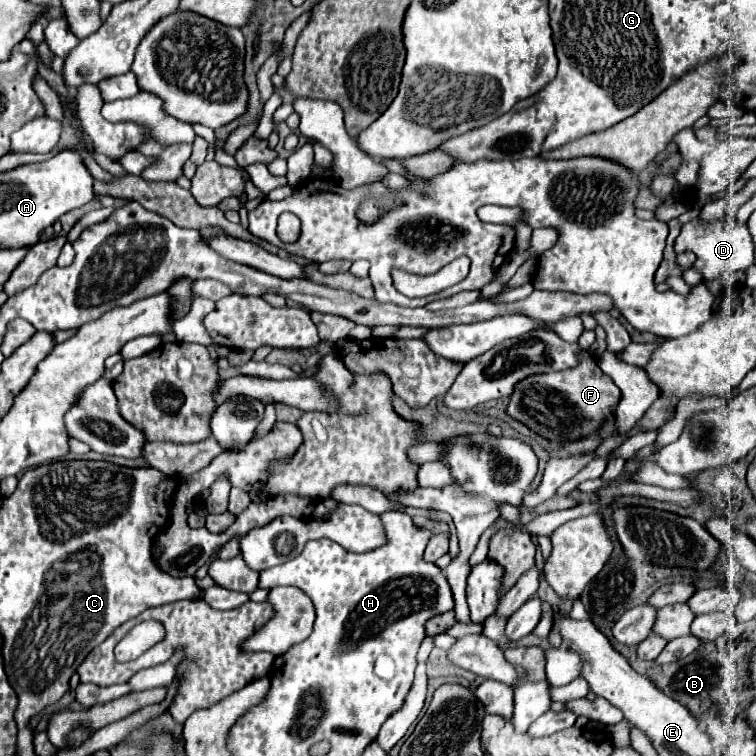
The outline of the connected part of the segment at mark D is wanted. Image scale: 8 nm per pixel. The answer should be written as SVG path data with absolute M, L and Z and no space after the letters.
M732 215L714 221L710 225L702 225L700 221L690 221L682 227L676 243L674 243L674 251L682 253L682 251L694 251L696 253L696 263L692 265L692 269L700 271L704 279L712 281L722 277L728 271L738 271L738 269L746 269L752 265L754 261L754 245L750 239L750 233L746 229L746 225L740 225L734 221Z

